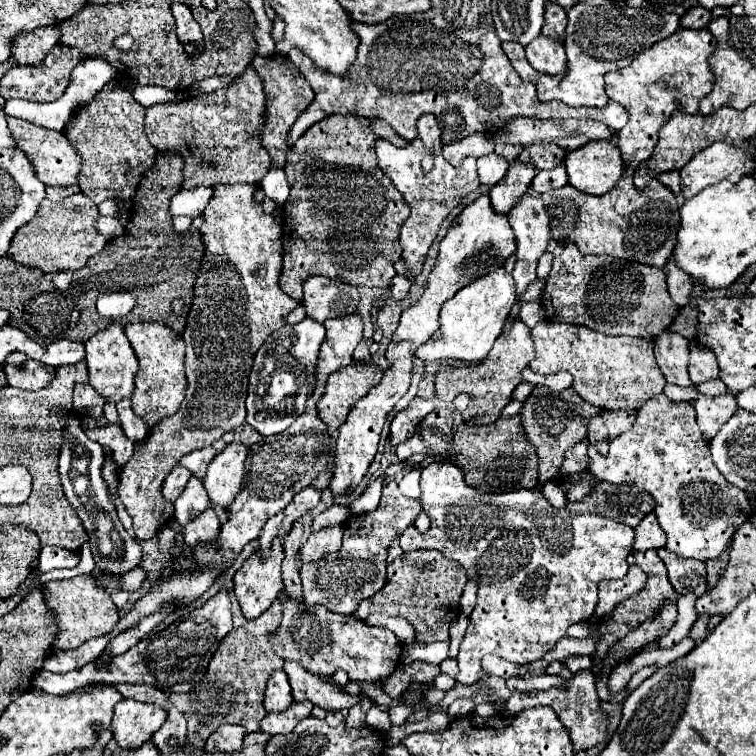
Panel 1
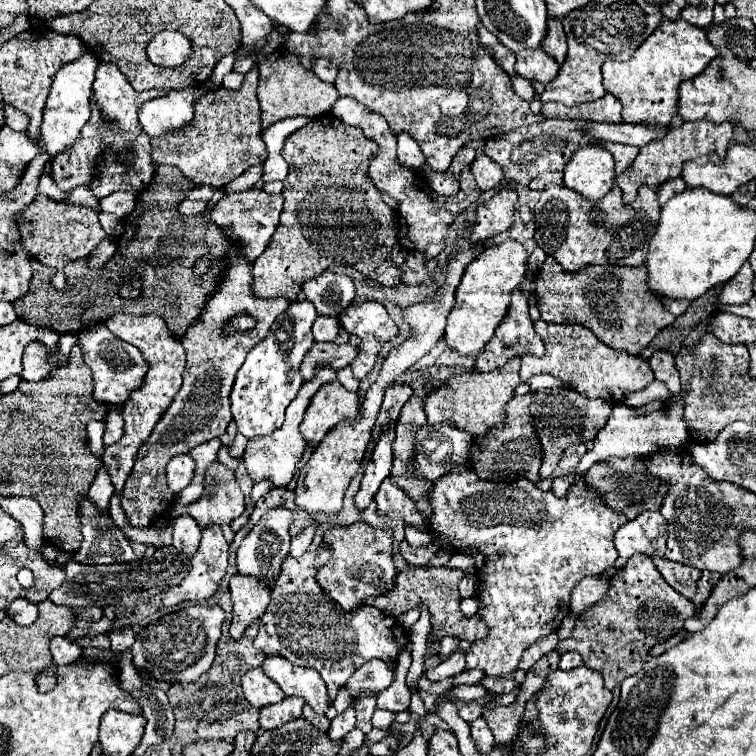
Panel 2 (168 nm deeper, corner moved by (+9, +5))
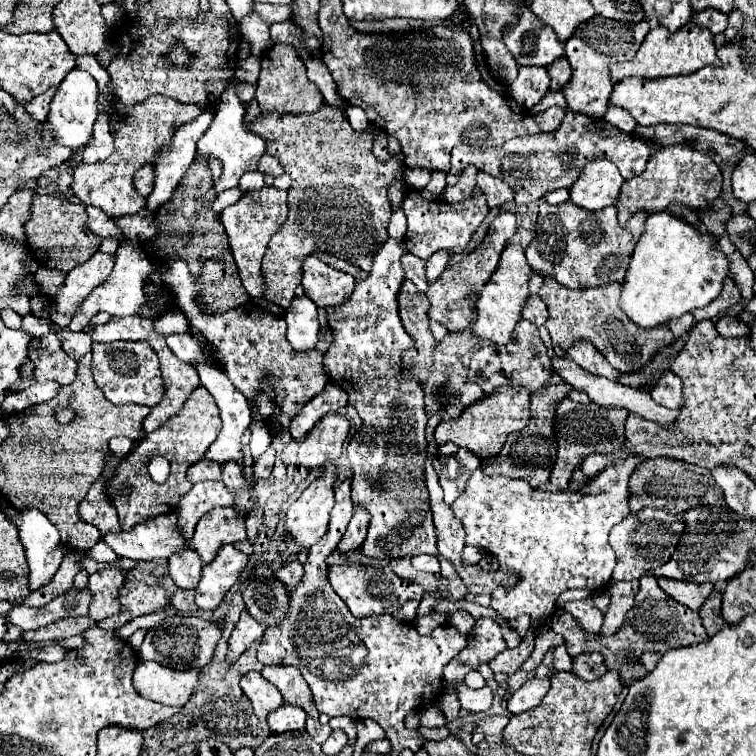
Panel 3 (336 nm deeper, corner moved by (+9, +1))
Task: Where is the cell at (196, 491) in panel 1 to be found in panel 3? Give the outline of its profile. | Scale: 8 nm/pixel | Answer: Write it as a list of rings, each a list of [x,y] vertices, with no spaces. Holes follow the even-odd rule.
[[[186,544],[180,552],[172,554],[168,558],[170,566],[170,576],[178,588],[194,588],[200,580],[200,570],[202,570],[202,560],[192,548],[192,544]]]

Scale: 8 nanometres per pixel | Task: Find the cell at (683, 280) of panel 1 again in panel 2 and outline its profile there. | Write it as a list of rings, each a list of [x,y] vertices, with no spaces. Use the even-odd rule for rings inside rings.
[[[662,298],[662,304],[664,304],[664,308],[666,308],[668,312],[672,312],[674,316],[684,314],[684,312],[688,310],[688,306],[690,306],[688,300],[672,300],[672,298]]]

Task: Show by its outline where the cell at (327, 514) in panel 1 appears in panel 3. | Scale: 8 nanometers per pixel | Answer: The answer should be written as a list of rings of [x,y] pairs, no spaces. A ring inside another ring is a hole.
[[[292,560],[284,566],[280,566],[280,570],[276,572],[276,578],[286,584],[288,592],[292,592],[292,586],[296,586],[300,582],[300,576],[302,576],[302,564],[298,560]]]

